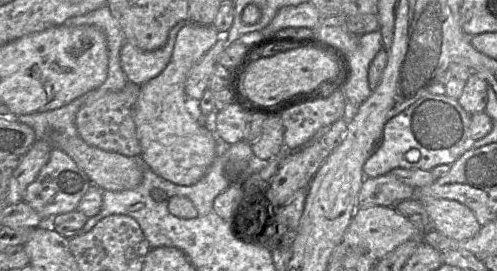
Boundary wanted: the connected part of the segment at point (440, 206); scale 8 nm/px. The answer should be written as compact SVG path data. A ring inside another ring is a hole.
M449 199L421 201L435 230L446 237L464 240L474 237L480 230L474 213L462 203Z

